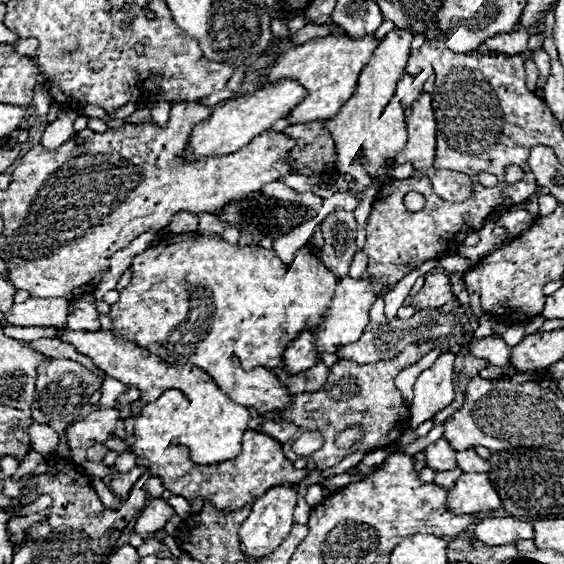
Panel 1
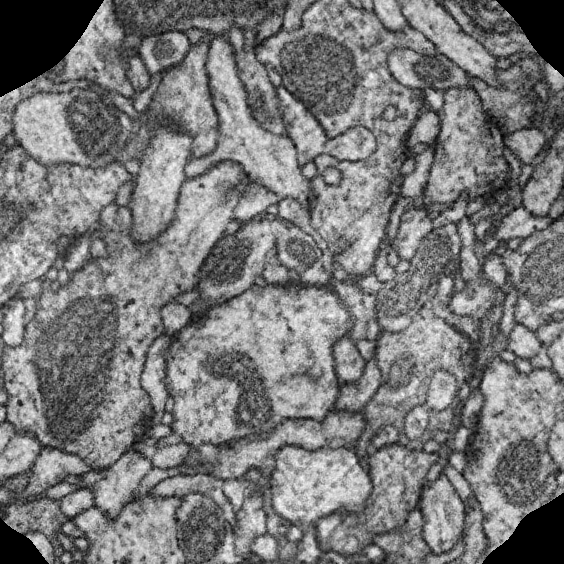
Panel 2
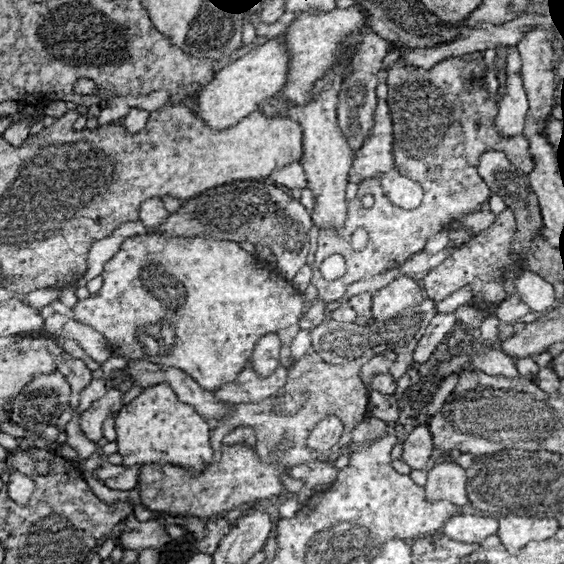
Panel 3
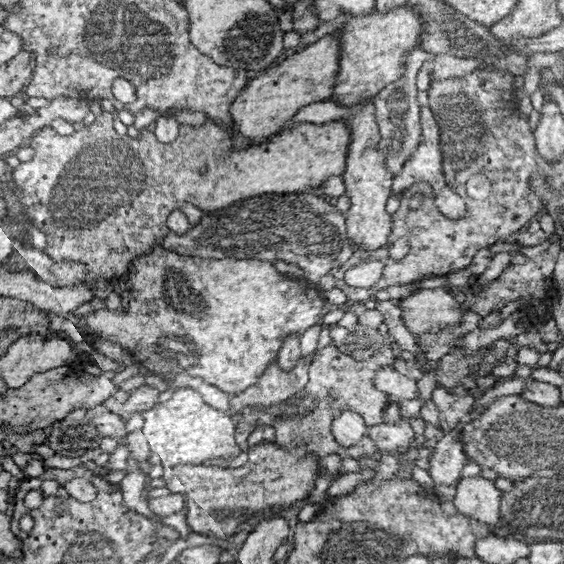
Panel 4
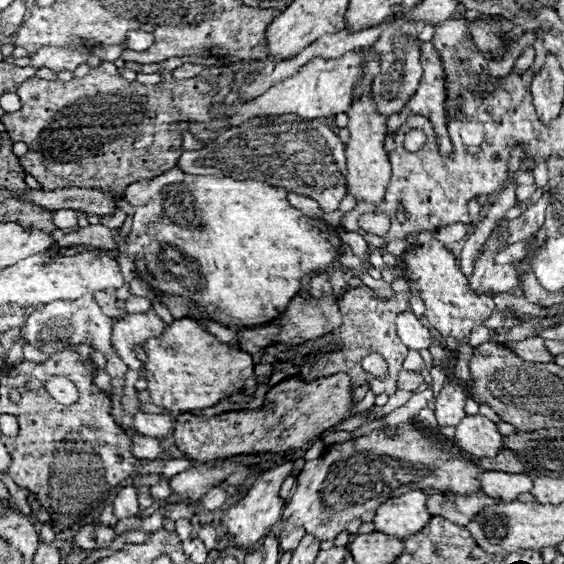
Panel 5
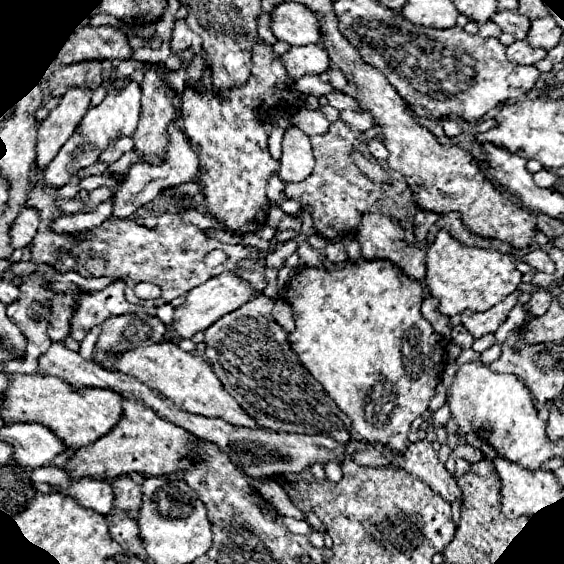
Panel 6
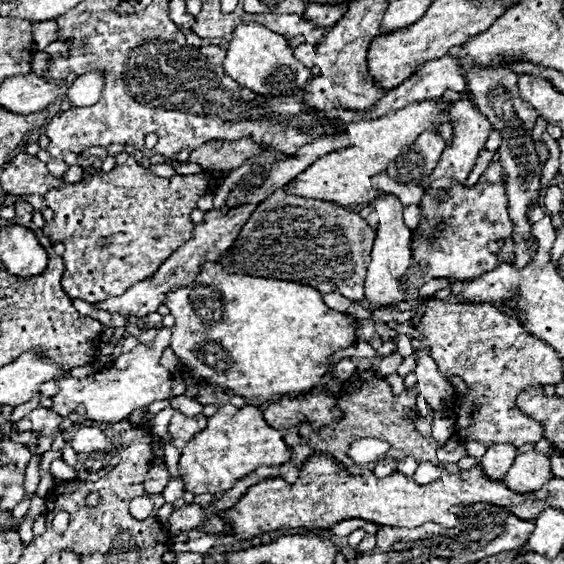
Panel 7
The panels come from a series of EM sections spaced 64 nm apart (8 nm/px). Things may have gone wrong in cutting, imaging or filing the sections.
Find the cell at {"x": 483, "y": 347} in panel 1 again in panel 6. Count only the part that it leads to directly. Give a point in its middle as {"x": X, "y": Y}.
{"x": 182, "y": 37}

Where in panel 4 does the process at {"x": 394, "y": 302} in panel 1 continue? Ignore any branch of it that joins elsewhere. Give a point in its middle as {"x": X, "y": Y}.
{"x": 370, "y": 318}

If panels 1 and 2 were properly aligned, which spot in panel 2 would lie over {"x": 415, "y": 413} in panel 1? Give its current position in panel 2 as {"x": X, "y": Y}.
{"x": 478, "y": 332}

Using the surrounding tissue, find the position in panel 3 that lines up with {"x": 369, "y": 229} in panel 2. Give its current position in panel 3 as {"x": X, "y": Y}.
{"x": 362, "y": 269}

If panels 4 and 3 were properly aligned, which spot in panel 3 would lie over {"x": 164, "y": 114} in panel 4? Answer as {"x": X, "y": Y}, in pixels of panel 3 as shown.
{"x": 131, "y": 106}

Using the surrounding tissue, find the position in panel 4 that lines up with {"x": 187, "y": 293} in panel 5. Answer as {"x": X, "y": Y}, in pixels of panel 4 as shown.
{"x": 182, "y": 366}

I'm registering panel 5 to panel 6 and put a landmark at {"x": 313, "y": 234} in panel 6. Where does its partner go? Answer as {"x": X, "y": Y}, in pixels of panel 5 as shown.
{"x": 353, "y": 280}

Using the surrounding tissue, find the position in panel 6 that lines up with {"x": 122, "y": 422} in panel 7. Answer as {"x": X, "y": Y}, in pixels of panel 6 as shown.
{"x": 511, "y": 370}

